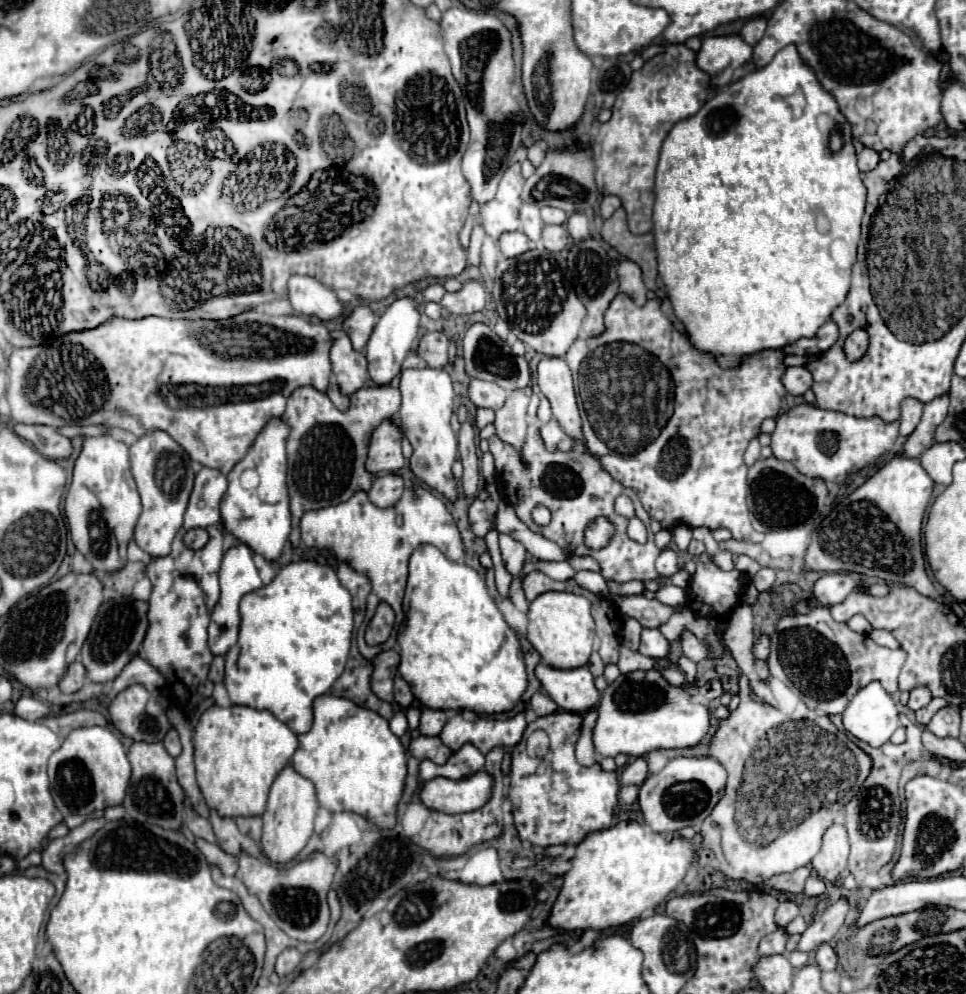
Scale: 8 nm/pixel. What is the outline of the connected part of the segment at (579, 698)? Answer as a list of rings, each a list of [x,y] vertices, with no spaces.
[[[537,664],[535,676],[541,682],[541,690],[551,696],[561,710],[583,714],[599,702],[593,674],[585,666],[575,670],[555,670],[551,666]]]

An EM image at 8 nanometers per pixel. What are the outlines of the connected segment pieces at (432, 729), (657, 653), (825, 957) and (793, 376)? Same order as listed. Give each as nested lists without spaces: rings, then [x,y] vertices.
[[[423,708],[421,710],[421,724],[419,724],[419,732],[423,736],[437,736],[443,726],[447,722],[447,716],[443,710],[431,710],[431,708]]]
[[[641,630],[641,646],[639,652],[651,658],[665,658],[669,654],[669,642],[663,638],[659,630]]]
[[[821,944],[821,946],[817,948],[815,960],[817,960],[819,970],[823,970],[823,972],[835,970],[835,966],[837,966],[837,954],[835,954],[835,950],[833,950],[829,944]]]
[[[787,368],[781,378],[785,390],[793,396],[801,396],[811,388],[811,374],[805,368]]]

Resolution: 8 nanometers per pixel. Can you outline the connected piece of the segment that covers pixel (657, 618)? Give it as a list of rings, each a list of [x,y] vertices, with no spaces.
[[[609,596],[615,606],[619,608],[621,614],[635,618],[641,626],[645,628],[657,628],[659,624],[663,624],[675,610],[677,606],[665,606],[657,600],[649,600],[645,596]]]

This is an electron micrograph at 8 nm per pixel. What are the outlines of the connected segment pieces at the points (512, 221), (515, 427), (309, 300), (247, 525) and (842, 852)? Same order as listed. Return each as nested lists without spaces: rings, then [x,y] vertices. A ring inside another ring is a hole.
[[[513,164],[501,178],[497,196],[481,208],[479,224],[491,238],[499,238],[503,232],[515,232],[519,228],[519,208],[521,208],[521,166]]]
[[[513,390],[509,392],[505,406],[497,410],[495,420],[495,434],[501,442],[513,446],[515,450],[521,450],[525,444],[527,434],[527,392],[525,390]]]
[[[291,276],[289,278],[289,302],[297,314],[319,316],[321,320],[331,320],[343,314],[343,304],[339,298],[311,276]]]
[[[273,418],[269,420],[261,432],[257,434],[257,438],[253,440],[253,446],[249,446],[245,458],[241,458],[241,462],[237,462],[237,466],[227,474],[229,480],[229,488],[221,500],[221,520],[225,530],[229,530],[239,542],[245,542],[253,552],[265,556],[267,560],[277,560],[285,540],[289,538],[291,532],[291,514],[289,514],[289,494],[287,494],[287,438],[289,438],[289,426],[287,422],[283,422],[281,418]],[[251,470],[255,472],[255,484],[245,484],[247,480],[243,478],[243,474]]]
[[[833,824],[833,826],[829,826],[825,830],[821,850],[815,854],[811,864],[813,864],[813,868],[819,872],[819,876],[823,880],[841,884],[839,874],[847,866],[847,856],[849,856],[847,830],[841,824]]]

